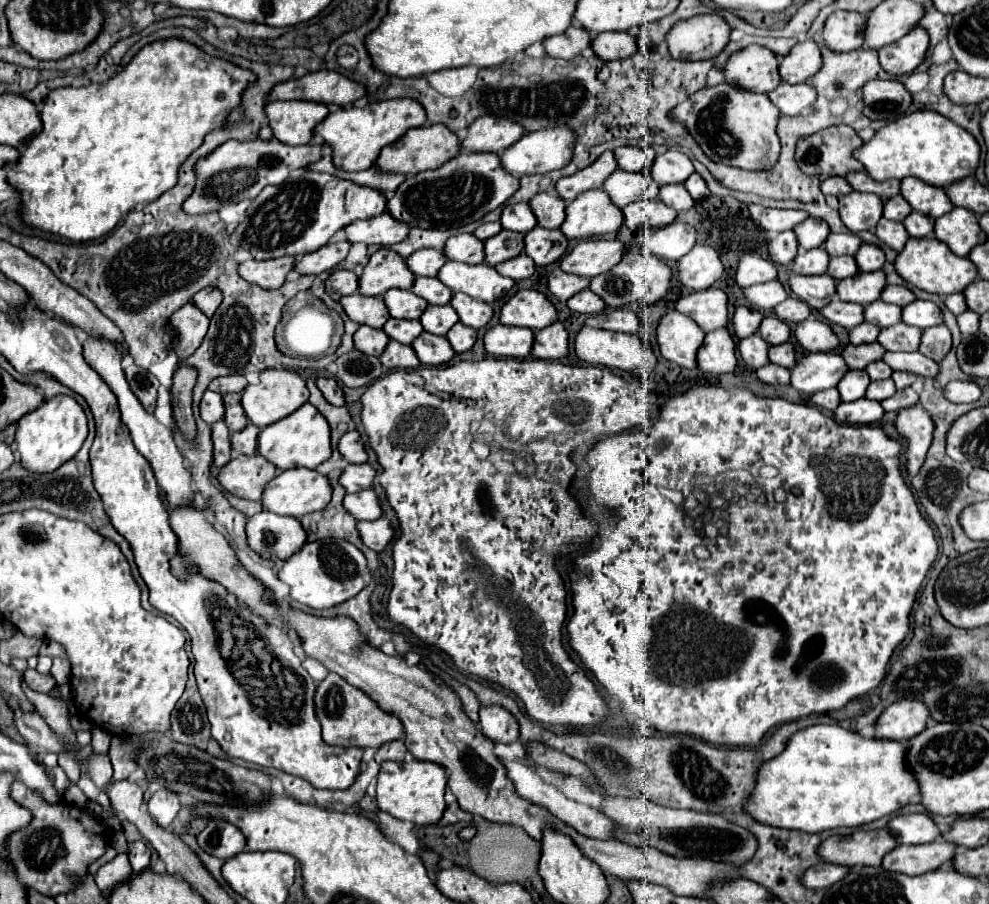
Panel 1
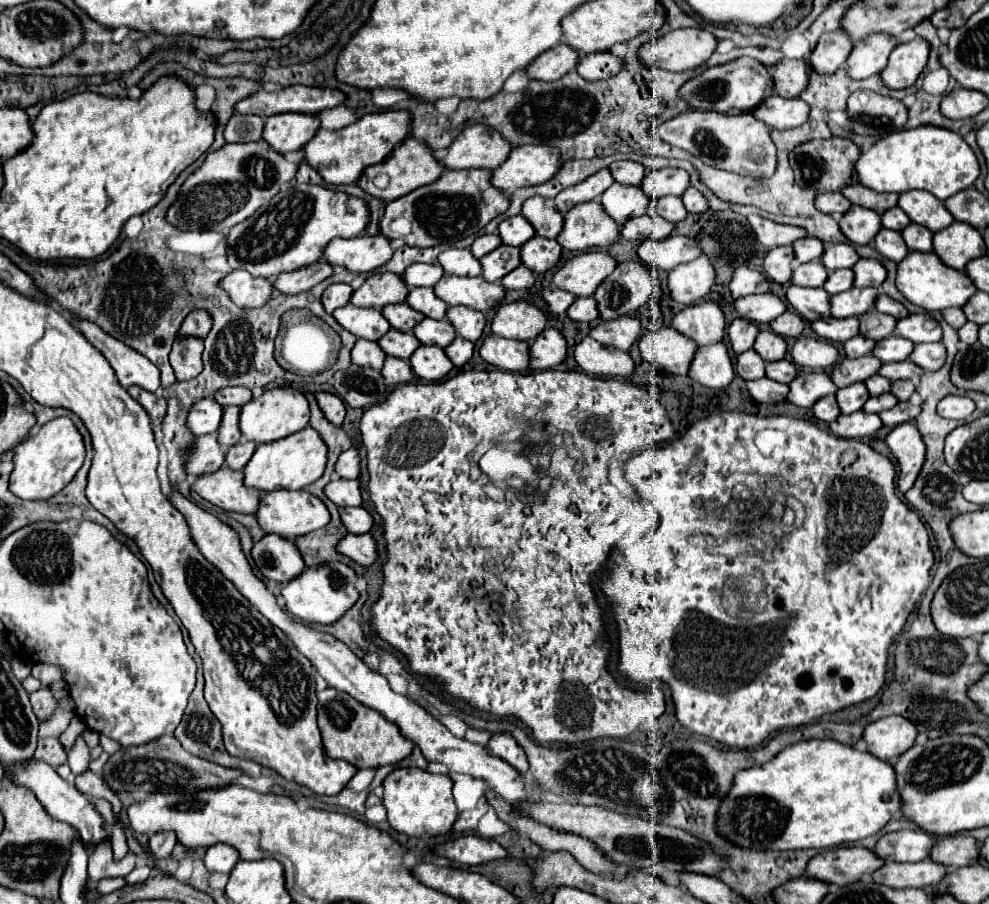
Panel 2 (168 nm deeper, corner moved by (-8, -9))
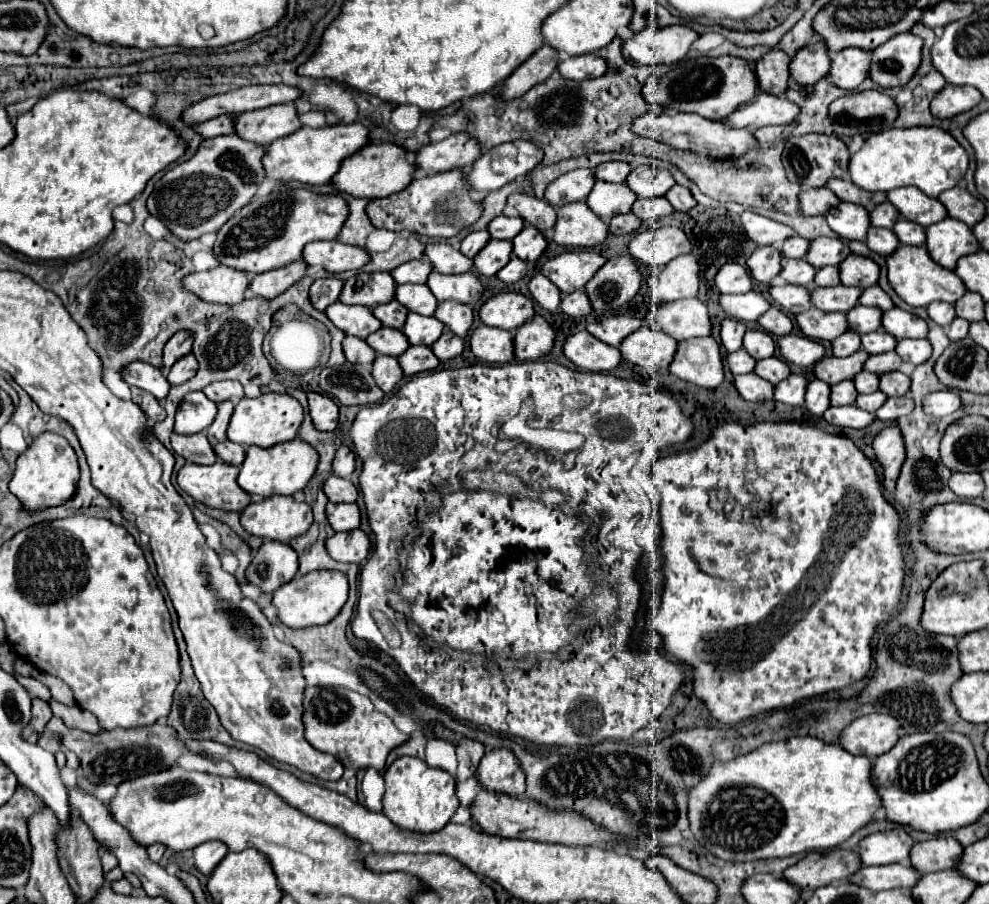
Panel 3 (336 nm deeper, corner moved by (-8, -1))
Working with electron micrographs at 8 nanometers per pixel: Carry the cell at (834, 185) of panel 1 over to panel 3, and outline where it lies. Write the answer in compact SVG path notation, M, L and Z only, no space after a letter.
M828 187L806 189L800 193L800 209L804 215L822 215L840 203L838 197Z

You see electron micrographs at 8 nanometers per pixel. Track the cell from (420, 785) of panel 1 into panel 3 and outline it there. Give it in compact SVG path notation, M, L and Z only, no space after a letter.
M416 757L396 759L386 769L384 779L386 779L386 793L382 799L384 815L402 829L426 833L430 833L432 829L442 829L458 809L458 799L454 795L456 779L448 771L430 767L422 759Z

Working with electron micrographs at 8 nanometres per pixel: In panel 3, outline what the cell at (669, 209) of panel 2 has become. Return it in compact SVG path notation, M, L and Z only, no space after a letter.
M654 197L654 199L638 199L632 207L632 213L640 217L642 221L656 221L664 215L672 215L674 207L668 203L666 197Z

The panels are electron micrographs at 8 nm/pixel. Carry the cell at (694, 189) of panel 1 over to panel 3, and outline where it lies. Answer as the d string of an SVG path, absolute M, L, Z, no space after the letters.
M674 185L674 187L668 191L666 199L672 203L672 207L674 207L676 211L688 211L688 209L692 209L692 207L696 205L696 199L692 197L690 189L686 189L686 187L682 187L682 185Z

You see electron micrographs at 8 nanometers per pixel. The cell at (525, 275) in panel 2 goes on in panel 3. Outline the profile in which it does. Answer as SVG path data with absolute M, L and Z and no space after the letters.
M512 255L510 263L508 263L504 269L498 271L498 279L502 279L504 283L516 283L516 281L520 281L526 273L528 273L528 263L522 261L522 259L518 259L516 255Z

